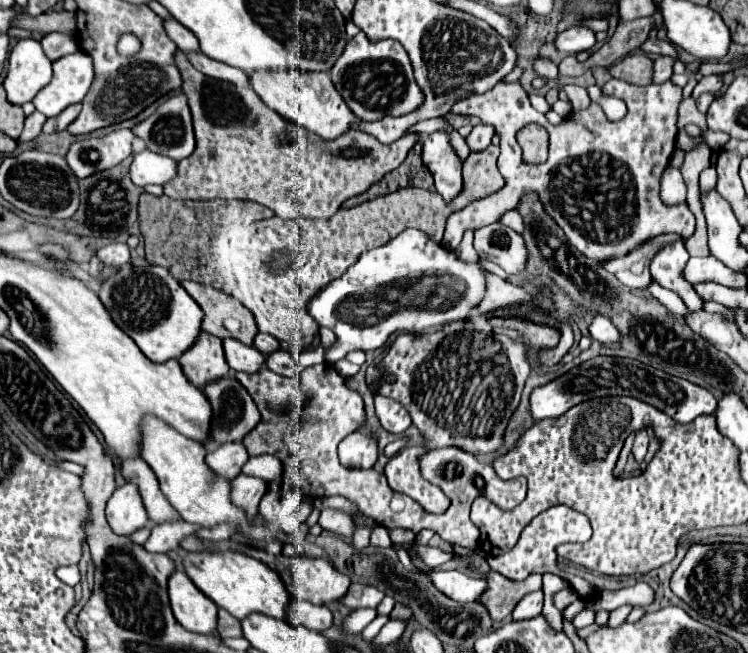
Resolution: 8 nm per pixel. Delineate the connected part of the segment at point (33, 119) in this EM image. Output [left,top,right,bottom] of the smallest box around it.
[18,110,46,142]

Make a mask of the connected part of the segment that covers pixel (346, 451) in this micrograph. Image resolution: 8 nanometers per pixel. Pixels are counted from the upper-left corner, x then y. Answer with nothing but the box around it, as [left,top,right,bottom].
[338,432,378,468]

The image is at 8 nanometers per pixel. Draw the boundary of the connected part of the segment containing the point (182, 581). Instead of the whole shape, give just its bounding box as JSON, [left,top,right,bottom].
[168,572,218,634]

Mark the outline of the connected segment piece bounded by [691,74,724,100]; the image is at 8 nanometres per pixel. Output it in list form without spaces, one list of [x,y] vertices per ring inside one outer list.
[[[712,74],[712,76],[703,77],[695,86],[691,97],[694,100],[697,100],[698,97],[703,93],[716,94],[716,92],[720,92],[720,88],[722,88],[722,76],[720,74]]]

